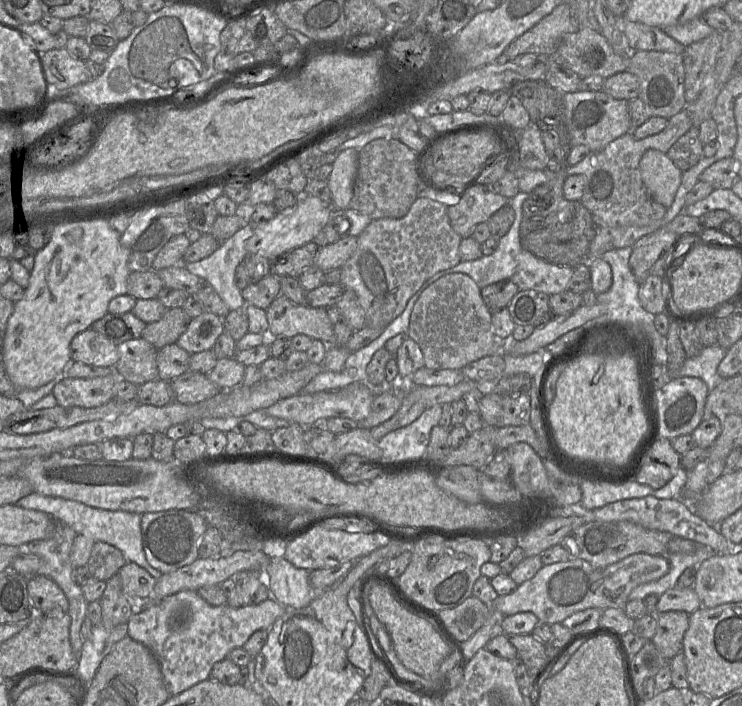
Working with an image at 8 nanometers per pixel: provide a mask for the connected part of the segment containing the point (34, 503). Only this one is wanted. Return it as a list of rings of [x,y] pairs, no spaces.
[[[36,492],[19,499],[15,505],[24,509],[47,513],[56,521],[71,527],[77,535],[83,535],[95,542],[105,542],[119,549],[127,563],[133,562],[144,568],[156,580],[162,576],[162,573],[153,568],[145,557],[142,544],[140,514],[94,508],[81,502],[44,496]]]

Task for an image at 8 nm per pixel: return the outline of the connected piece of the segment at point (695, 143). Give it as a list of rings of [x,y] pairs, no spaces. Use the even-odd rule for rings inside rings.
[[[693,126],[686,134],[681,136],[666,154],[682,171],[695,166],[704,158],[703,143],[699,138],[698,126]]]

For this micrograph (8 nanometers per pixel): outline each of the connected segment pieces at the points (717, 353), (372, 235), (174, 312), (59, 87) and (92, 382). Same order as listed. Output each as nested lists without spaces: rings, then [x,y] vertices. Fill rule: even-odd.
[[[719,345],[702,347],[700,353],[692,358],[686,358],[678,376],[696,377],[707,385],[708,391],[714,390],[723,380],[717,368],[724,358],[726,350]]]
[[[417,197],[405,216],[373,219],[358,236],[356,251],[341,267],[340,284],[356,294],[364,310],[367,327],[386,328],[404,311],[409,299],[427,279],[462,261],[459,252],[462,238],[451,227],[447,208],[438,201]]]
[[[183,307],[166,309],[158,321],[146,324],[142,337],[156,349],[160,349],[176,343],[186,331],[190,320]]]
[[[66,48],[38,52],[49,87],[63,93],[74,86],[92,80],[85,61],[70,55]]]
[[[115,373],[94,378],[68,378],[61,376],[52,394],[61,407],[95,408],[114,398]]]

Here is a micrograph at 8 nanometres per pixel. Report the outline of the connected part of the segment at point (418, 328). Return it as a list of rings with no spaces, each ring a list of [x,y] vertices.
[[[463,273],[448,274],[423,291],[411,312],[407,335],[419,345],[424,357],[424,367],[434,370],[462,370],[471,362],[503,351],[503,342],[494,335],[492,311],[482,299],[481,288]]]

